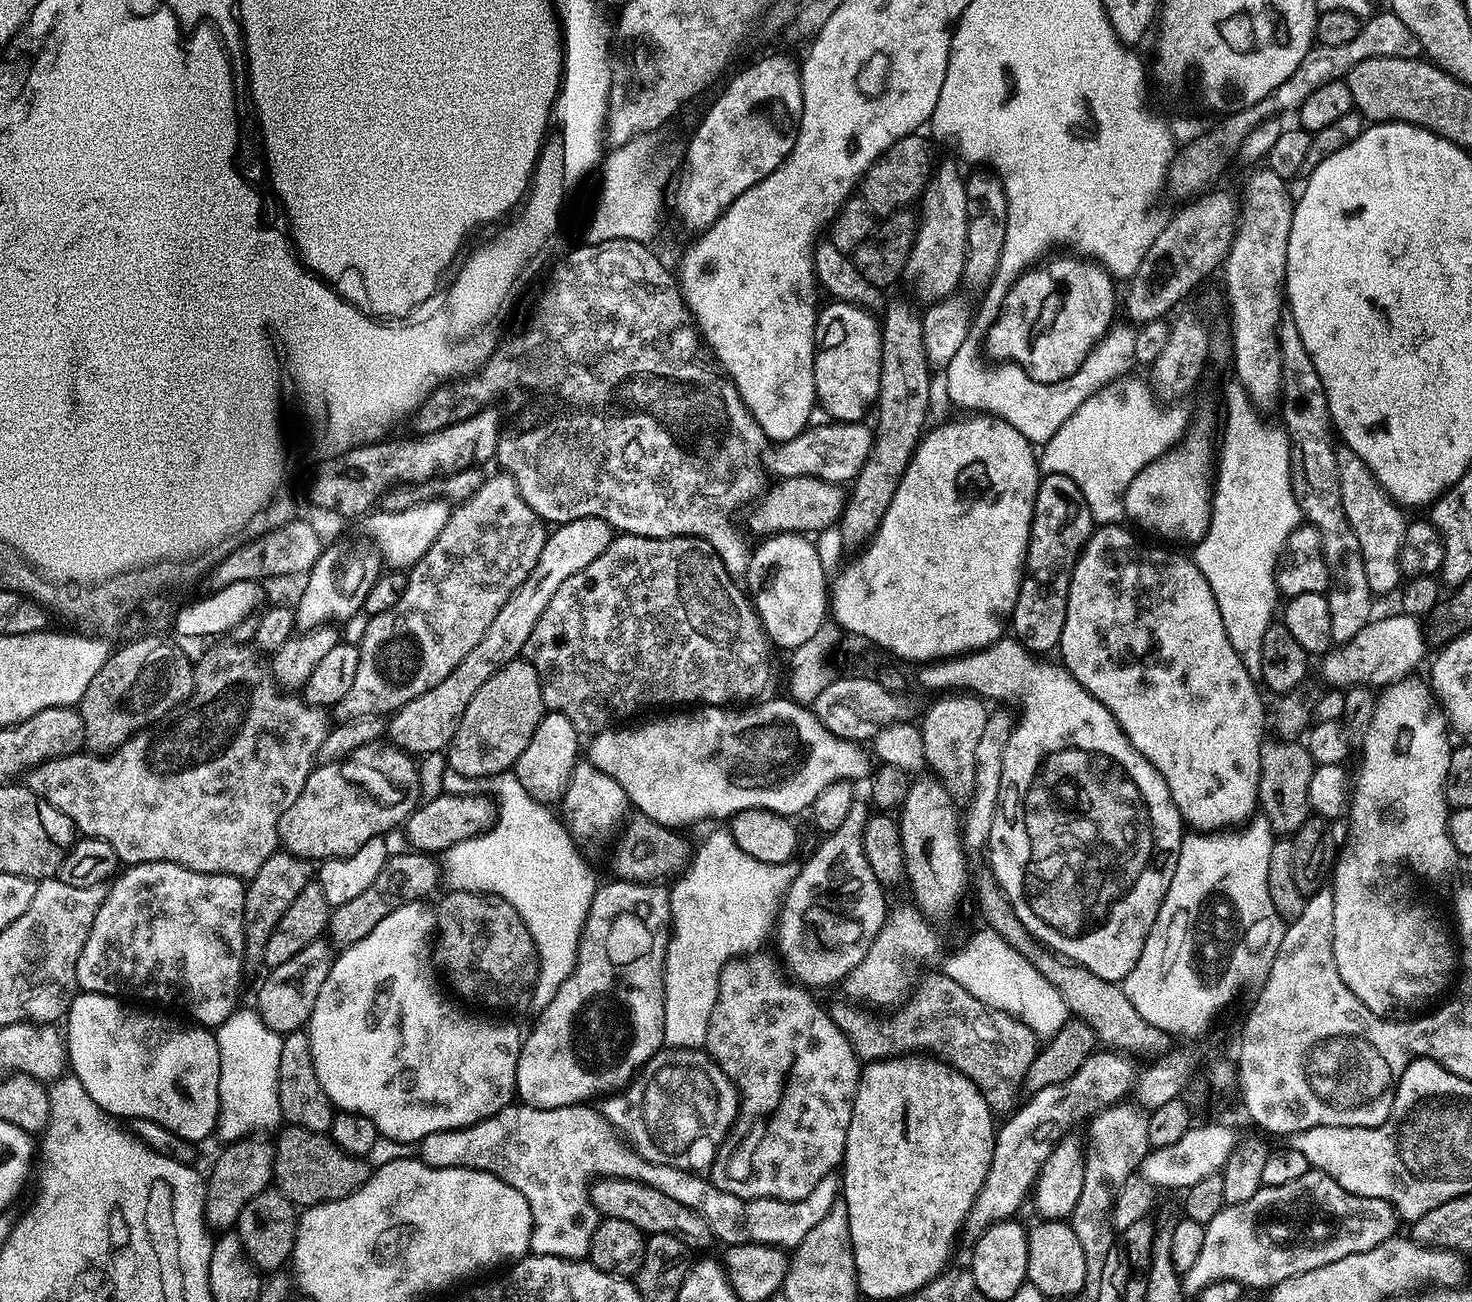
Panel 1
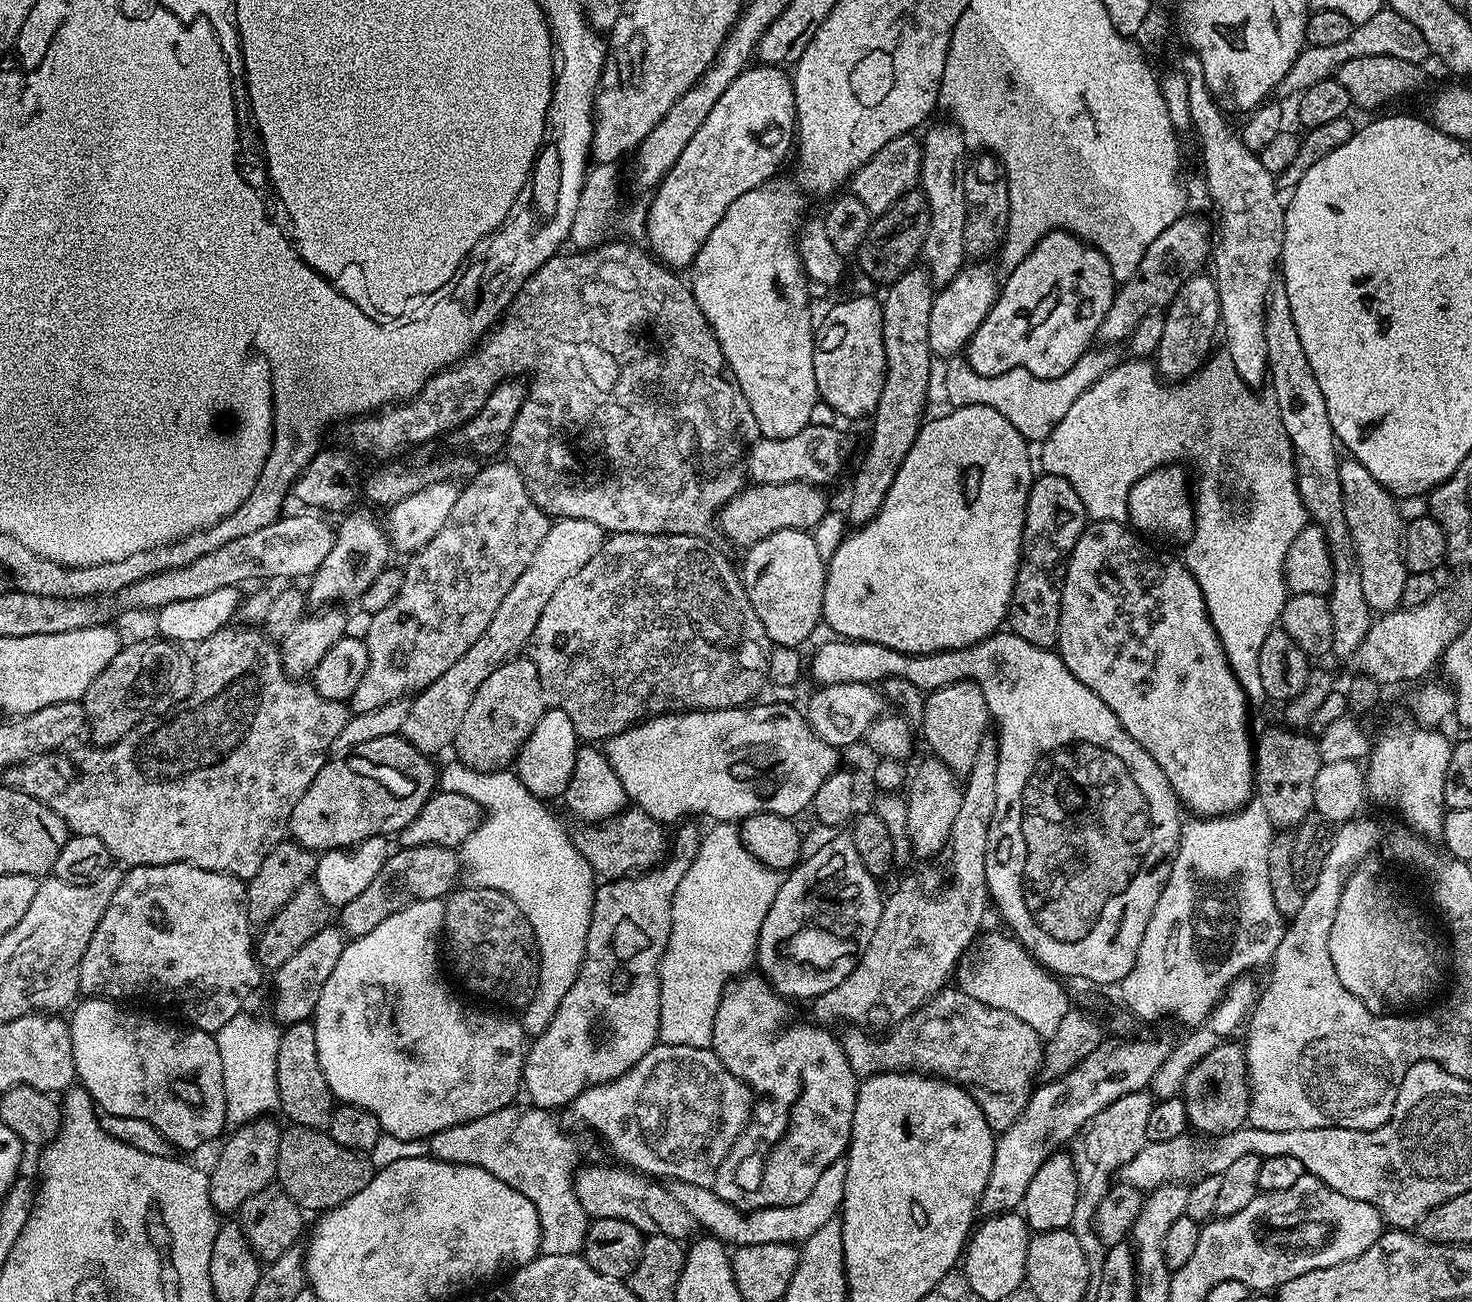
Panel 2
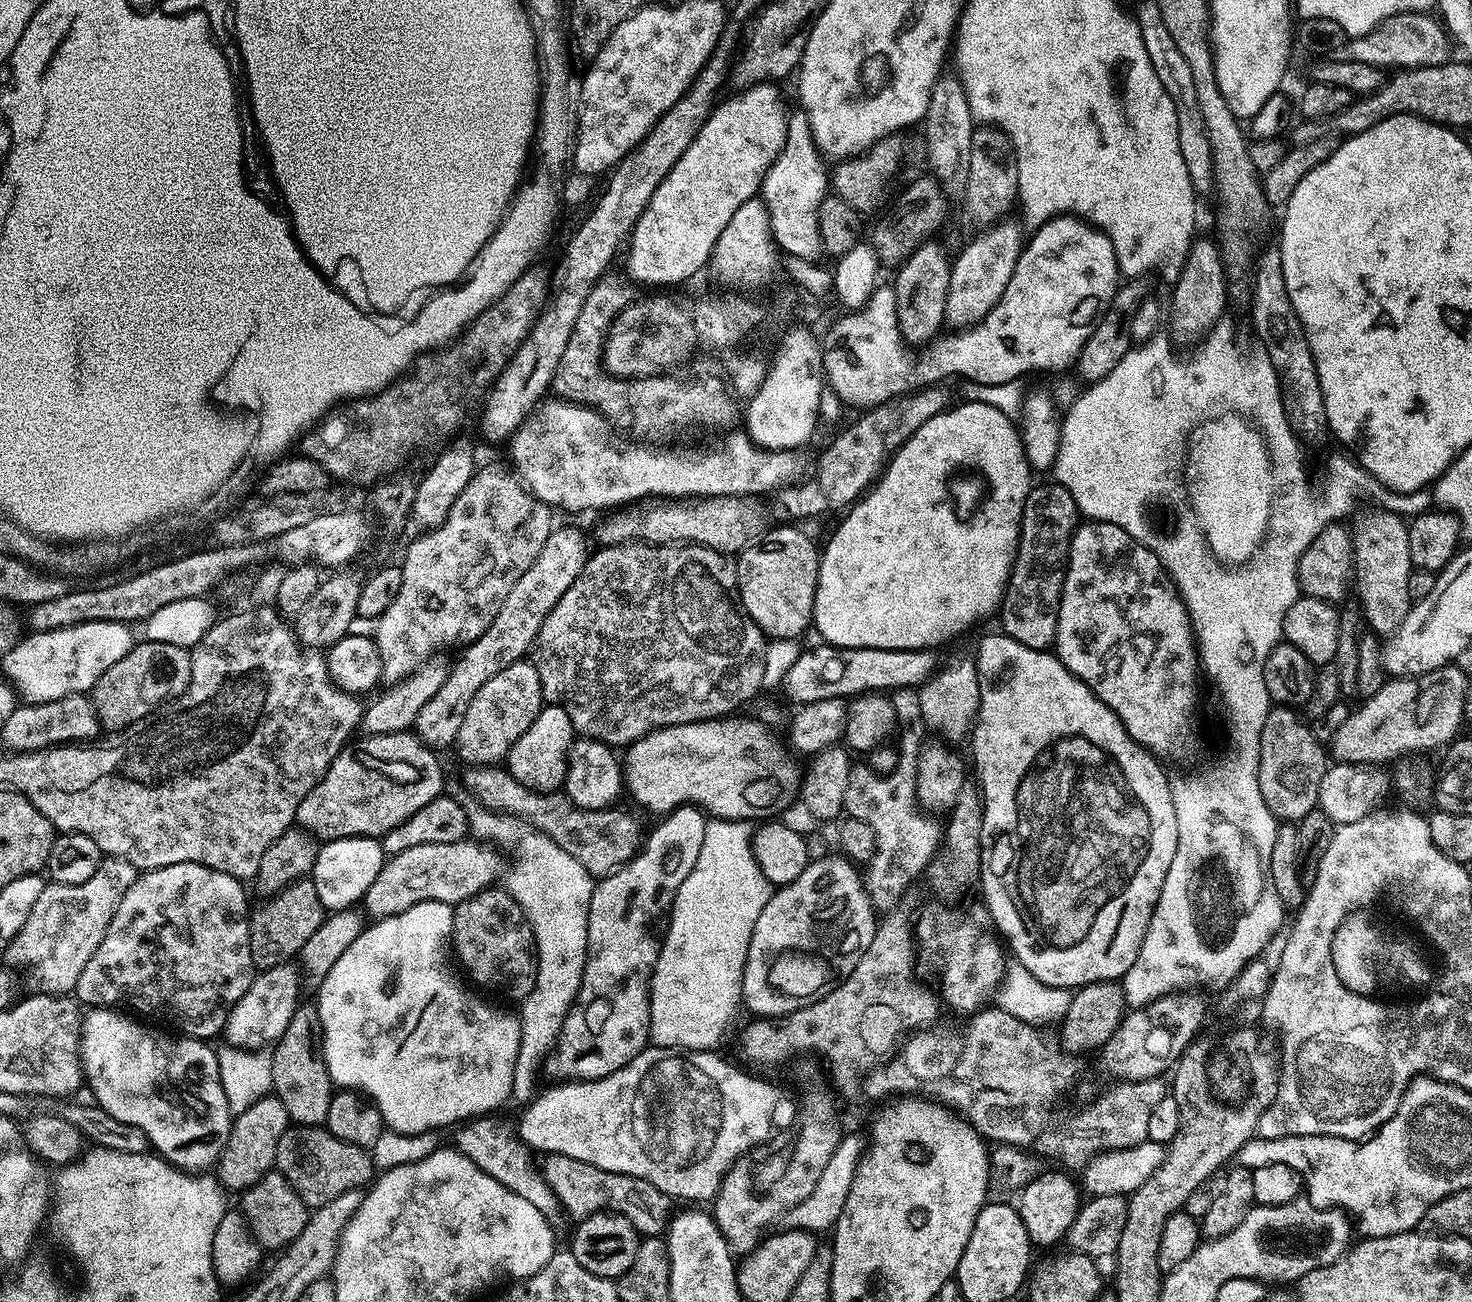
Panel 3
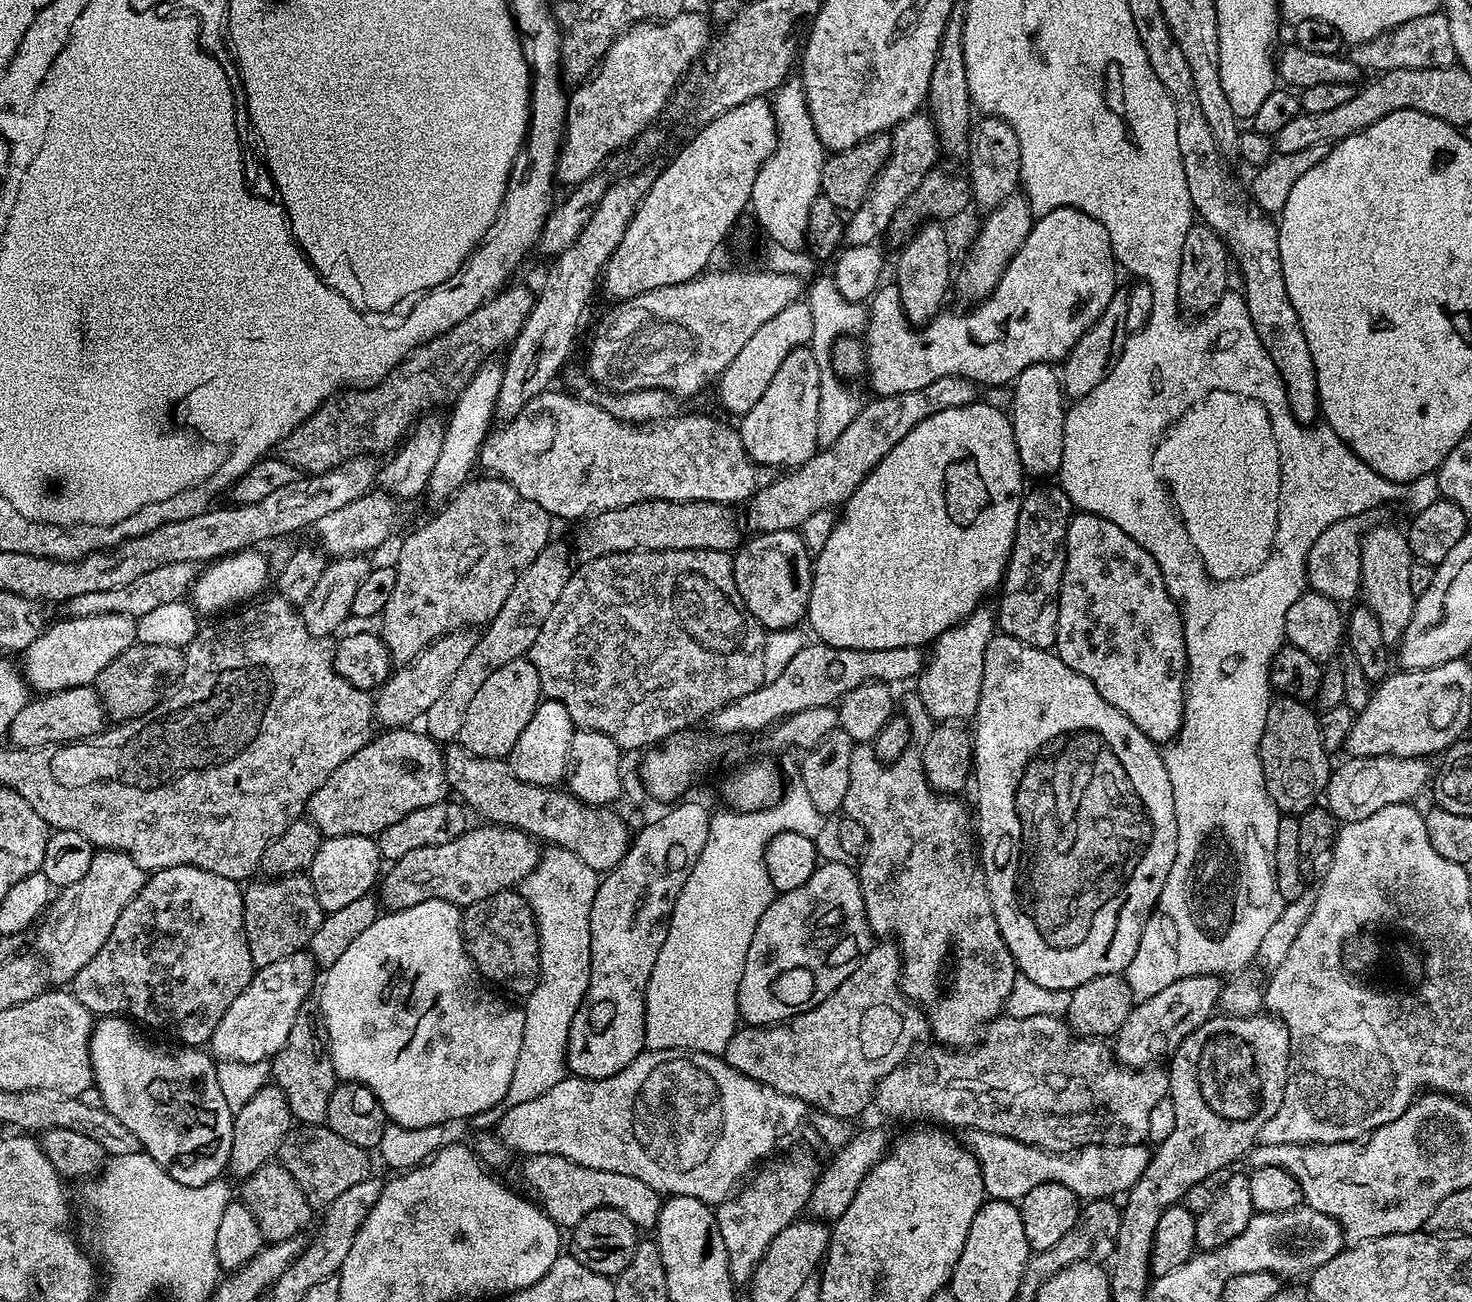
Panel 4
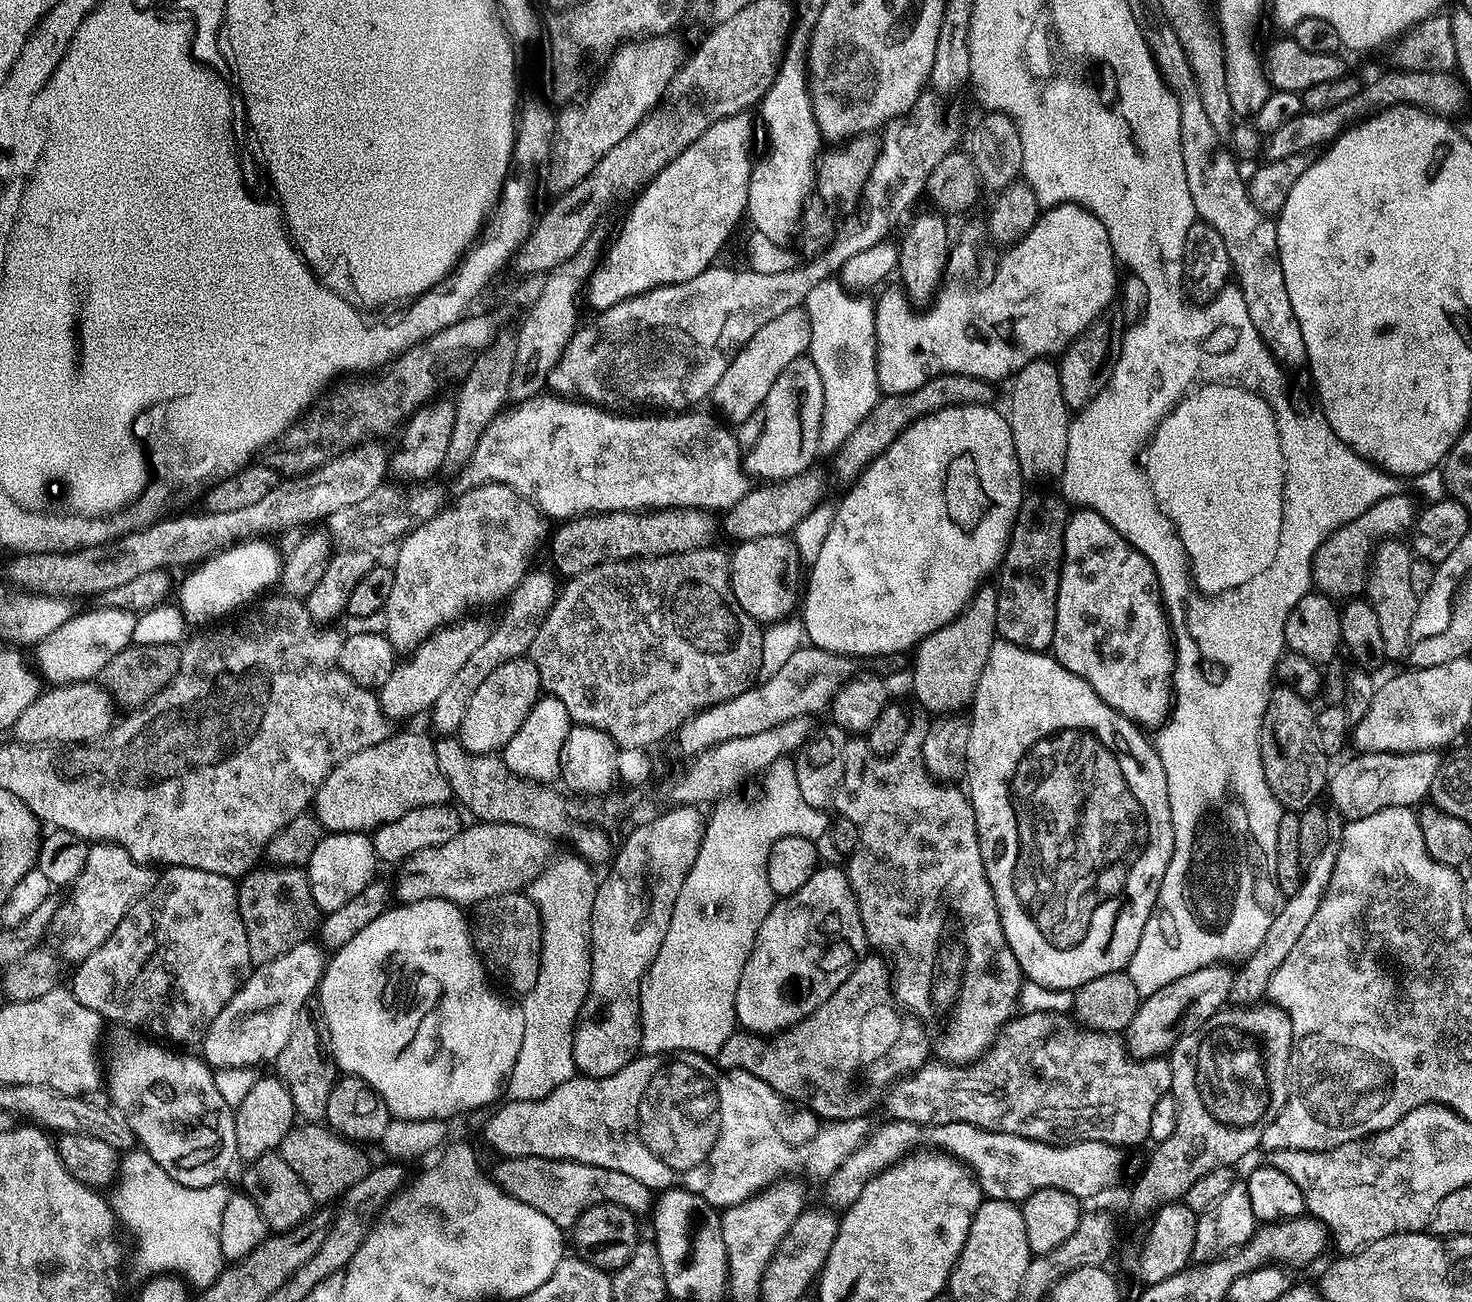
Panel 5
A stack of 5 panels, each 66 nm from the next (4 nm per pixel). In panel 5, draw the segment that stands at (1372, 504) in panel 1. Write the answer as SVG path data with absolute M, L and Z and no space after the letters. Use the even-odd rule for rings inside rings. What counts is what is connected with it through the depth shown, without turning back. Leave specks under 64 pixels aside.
M1392 540L1383 543L1376 552L1370 568L1370 577L1366 585L1366 598L1378 614L1378 623L1382 629L1382 646L1389 661L1400 660L1409 655L1412 646L1412 627L1418 614L1420 597L1414 594L1410 583L1410 562L1414 553L1407 543L1400 544Z

